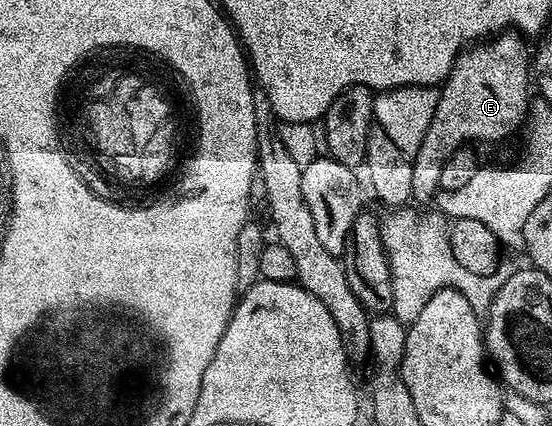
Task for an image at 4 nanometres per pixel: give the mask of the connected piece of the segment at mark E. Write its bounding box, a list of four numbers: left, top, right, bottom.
[412,33,531,205]

